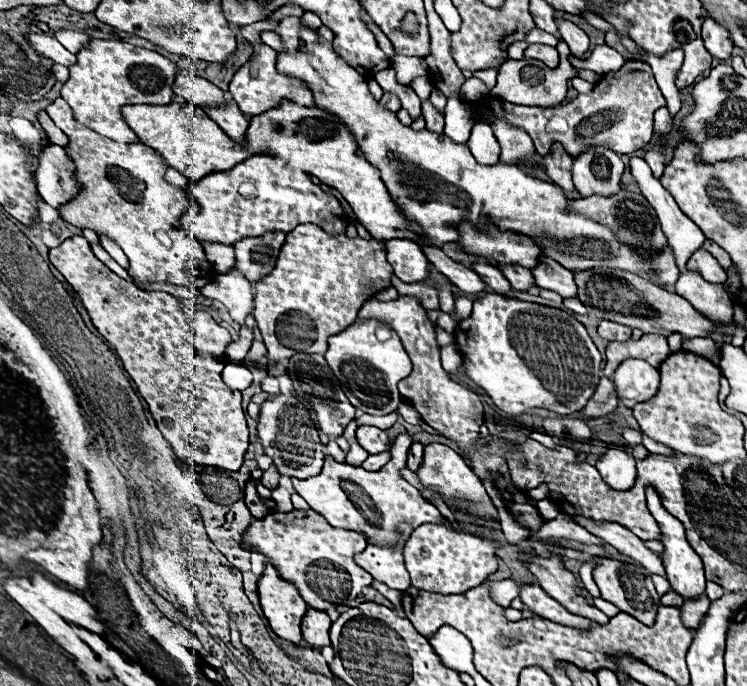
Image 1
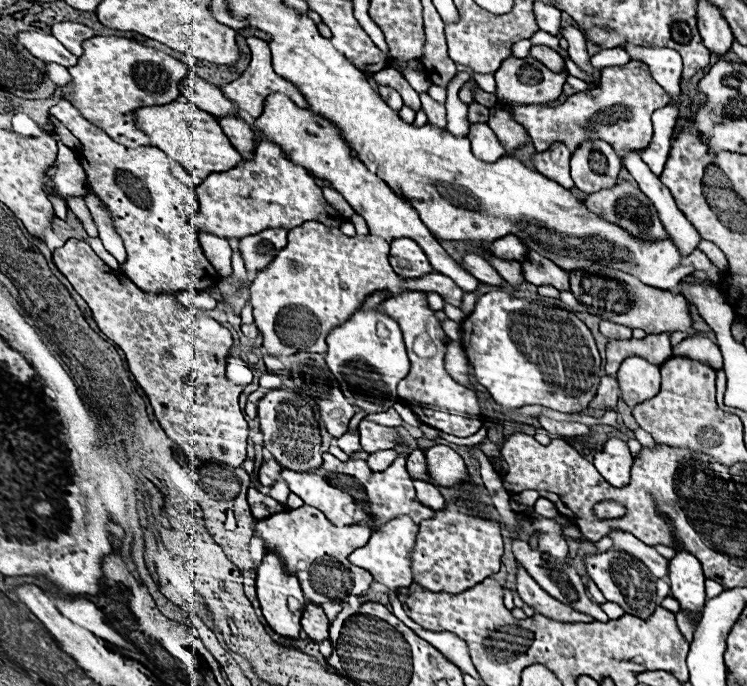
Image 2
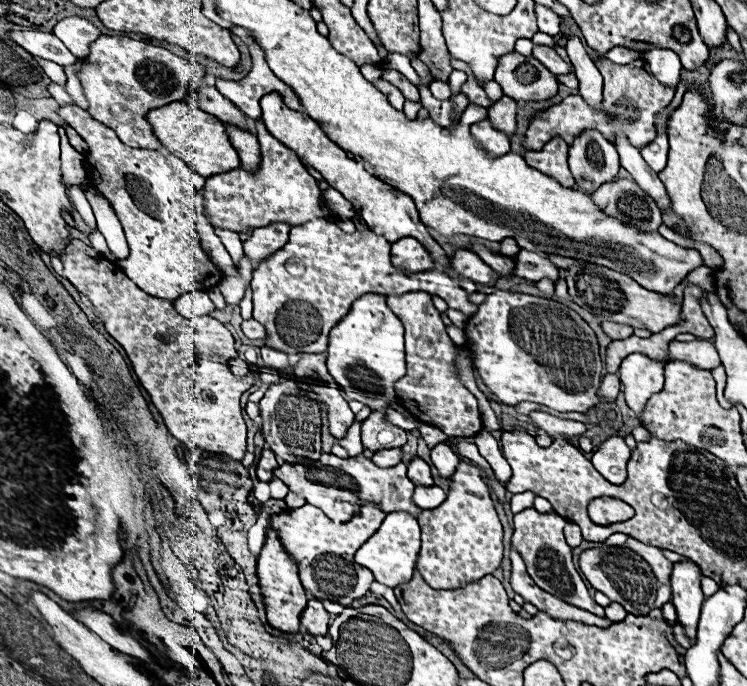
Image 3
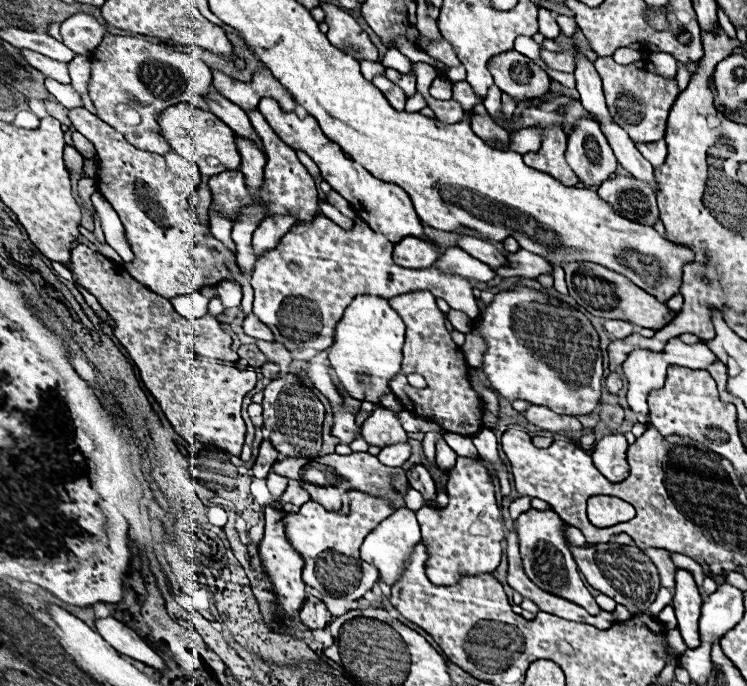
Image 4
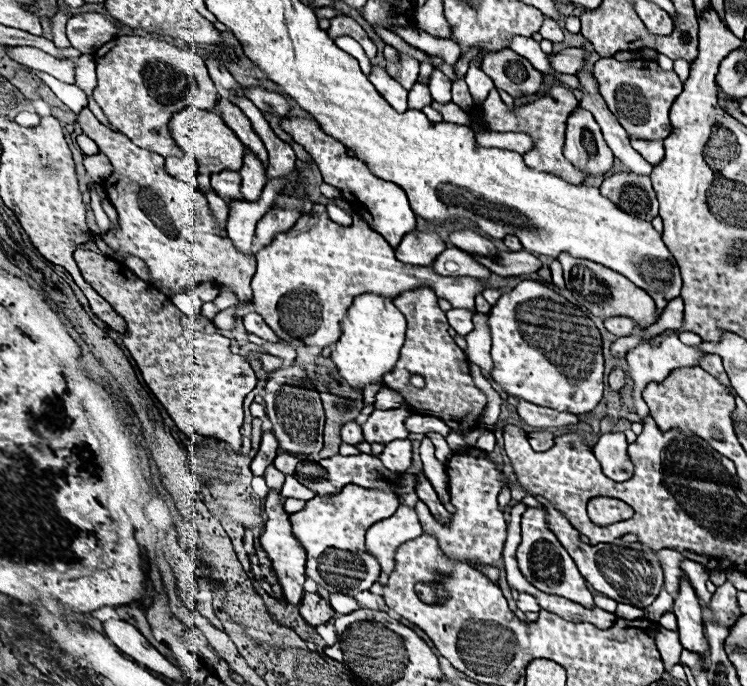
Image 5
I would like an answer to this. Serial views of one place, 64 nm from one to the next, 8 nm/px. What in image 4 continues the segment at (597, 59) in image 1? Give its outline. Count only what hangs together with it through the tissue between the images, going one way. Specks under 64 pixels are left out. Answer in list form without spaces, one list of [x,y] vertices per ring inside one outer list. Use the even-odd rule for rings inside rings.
[[[618,48],[612,58],[618,62],[618,64],[632,64],[636,60],[642,60],[644,54],[640,50],[632,50],[632,48]]]

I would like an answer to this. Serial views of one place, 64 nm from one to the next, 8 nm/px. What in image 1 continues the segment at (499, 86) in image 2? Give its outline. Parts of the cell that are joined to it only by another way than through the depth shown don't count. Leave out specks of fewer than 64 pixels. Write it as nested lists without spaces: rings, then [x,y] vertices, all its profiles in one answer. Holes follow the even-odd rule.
[[[560,41],[556,47],[560,55],[560,63],[554,70],[540,64],[540,60],[506,60],[498,72],[498,84],[490,90],[490,96],[502,98],[502,100],[518,104],[518,106],[558,108],[566,100],[568,78],[576,76],[576,69],[568,61],[568,57],[571,55],[568,45],[564,41]]]

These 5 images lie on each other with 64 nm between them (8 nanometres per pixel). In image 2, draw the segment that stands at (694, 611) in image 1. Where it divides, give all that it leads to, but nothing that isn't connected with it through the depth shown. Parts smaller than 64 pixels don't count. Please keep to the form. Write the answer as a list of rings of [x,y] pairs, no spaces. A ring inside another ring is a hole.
[[[682,610],[676,614],[676,622],[678,622],[678,628],[680,628],[680,632],[684,634],[684,638],[690,642],[692,640],[692,634],[694,634],[694,630],[696,630],[696,624],[698,624],[698,620],[700,620],[700,614],[698,614],[698,618],[696,620],[692,620],[688,614],[684,614]]]

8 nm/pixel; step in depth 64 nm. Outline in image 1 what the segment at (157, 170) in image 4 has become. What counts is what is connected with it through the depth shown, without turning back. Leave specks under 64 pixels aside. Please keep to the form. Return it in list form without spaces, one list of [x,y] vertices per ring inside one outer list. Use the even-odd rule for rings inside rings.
[[[56,98],[46,112],[68,136],[64,150],[68,158],[74,160],[80,188],[74,198],[58,208],[60,218],[76,228],[90,228],[98,236],[114,240],[128,256],[128,274],[136,282],[168,282],[192,288],[204,288],[214,282],[216,270],[212,270],[206,260],[202,246],[174,226],[176,216],[180,216],[184,208],[192,208],[192,200],[188,200],[184,188],[170,186],[164,180],[166,164],[158,160],[156,152],[144,148],[140,142],[120,144],[84,128],[84,124],[74,120],[72,110],[62,98]]]

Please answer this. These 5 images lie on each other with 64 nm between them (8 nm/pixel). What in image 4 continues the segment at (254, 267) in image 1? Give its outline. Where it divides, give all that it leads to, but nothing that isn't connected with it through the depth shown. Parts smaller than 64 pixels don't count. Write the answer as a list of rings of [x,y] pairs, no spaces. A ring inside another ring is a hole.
[[[272,216],[272,220],[262,220],[258,224],[258,228],[254,230],[252,252],[256,256],[262,256],[264,252],[274,250],[294,224],[296,224],[296,220],[292,220],[288,216]]]

